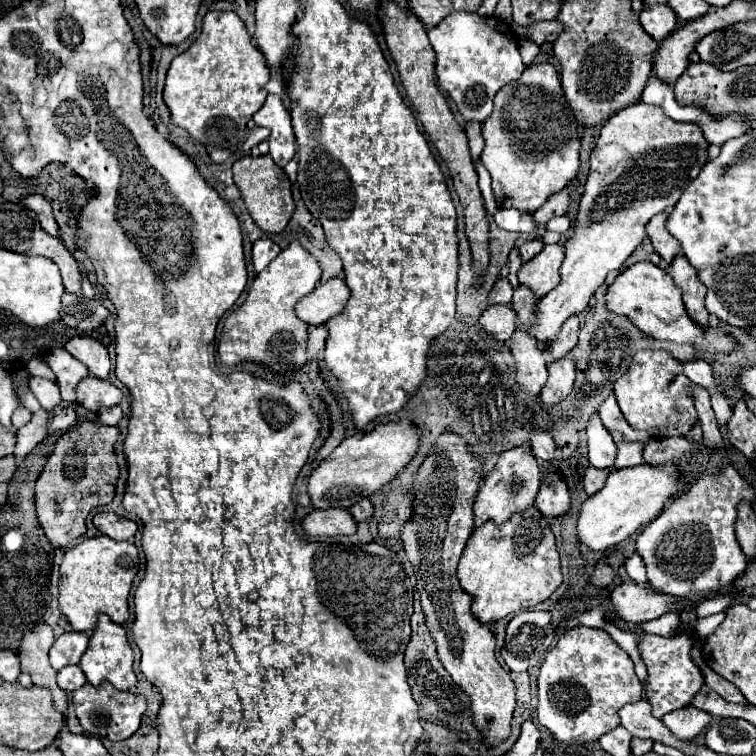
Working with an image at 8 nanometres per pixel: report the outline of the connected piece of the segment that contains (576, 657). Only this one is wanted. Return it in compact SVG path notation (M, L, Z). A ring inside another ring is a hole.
M573 627L567 629L553 649L549 649L541 671L539 671L539 703L537 703L537 719L539 725L547 727L551 735L561 743L589 743L597 741L607 731L619 725L617 711L633 701L639 701L643 695L643 685L635 675L631 657L603 631L589 627Z

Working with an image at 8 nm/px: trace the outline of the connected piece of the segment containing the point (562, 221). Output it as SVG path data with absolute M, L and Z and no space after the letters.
M563 215L563 217L553 217L551 221L547 221L545 225L547 231L557 231L557 233L565 233L569 229L569 217Z

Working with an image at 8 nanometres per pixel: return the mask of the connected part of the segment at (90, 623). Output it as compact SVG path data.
M97 535L71 547L61 561L59 583L59 609L69 619L73 631L91 633L99 613L111 617L111 621L125 625L129 619L129 591L139 571L137 547L129 541L113 541L107 535Z

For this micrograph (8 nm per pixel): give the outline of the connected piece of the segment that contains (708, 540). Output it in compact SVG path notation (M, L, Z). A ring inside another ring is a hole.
M711 457L709 467L697 479L697 483L679 499L675 499L669 507L665 507L663 513L655 517L651 523L647 523L647 527L637 535L635 547L641 559L645 561L647 579L661 593L681 599L691 599L691 601L705 599L711 593L721 593L723 589L731 587L735 579L747 569L747 557L743 555L743 549L735 541L733 523L737 519L737 511L735 511L737 503L743 499L753 501L755 489L733 467L727 467L721 473L711 473L715 471L715 465L717 465L715 457Z

